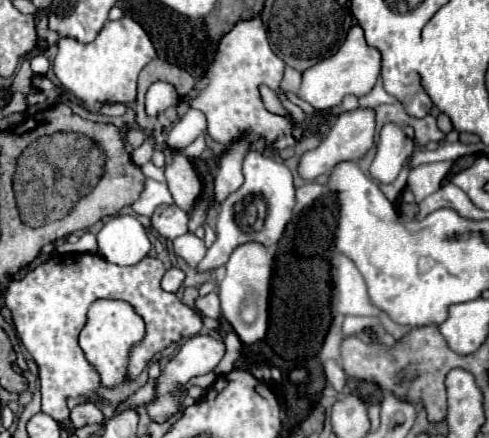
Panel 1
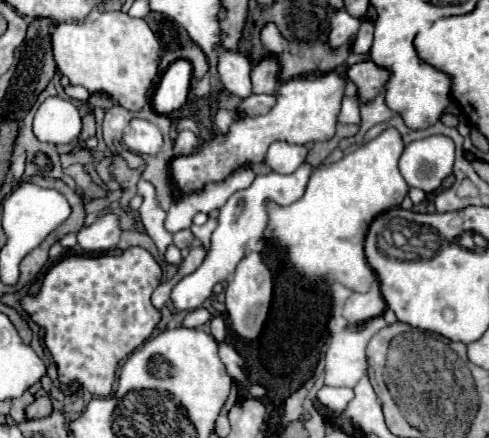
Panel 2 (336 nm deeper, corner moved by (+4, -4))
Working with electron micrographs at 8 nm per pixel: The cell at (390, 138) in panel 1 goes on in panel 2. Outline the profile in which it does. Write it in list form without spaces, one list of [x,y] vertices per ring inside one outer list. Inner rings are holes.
[[[388,128],[368,144],[346,154],[340,162],[316,168],[300,200],[290,206],[276,206],[268,202],[270,224],[266,238],[284,246],[294,270],[304,274],[308,280],[334,276],[346,288],[366,292],[370,284],[376,282],[362,250],[366,230],[376,214],[400,206],[402,198],[408,194],[408,184],[398,170],[402,150],[404,142],[398,130]]]

